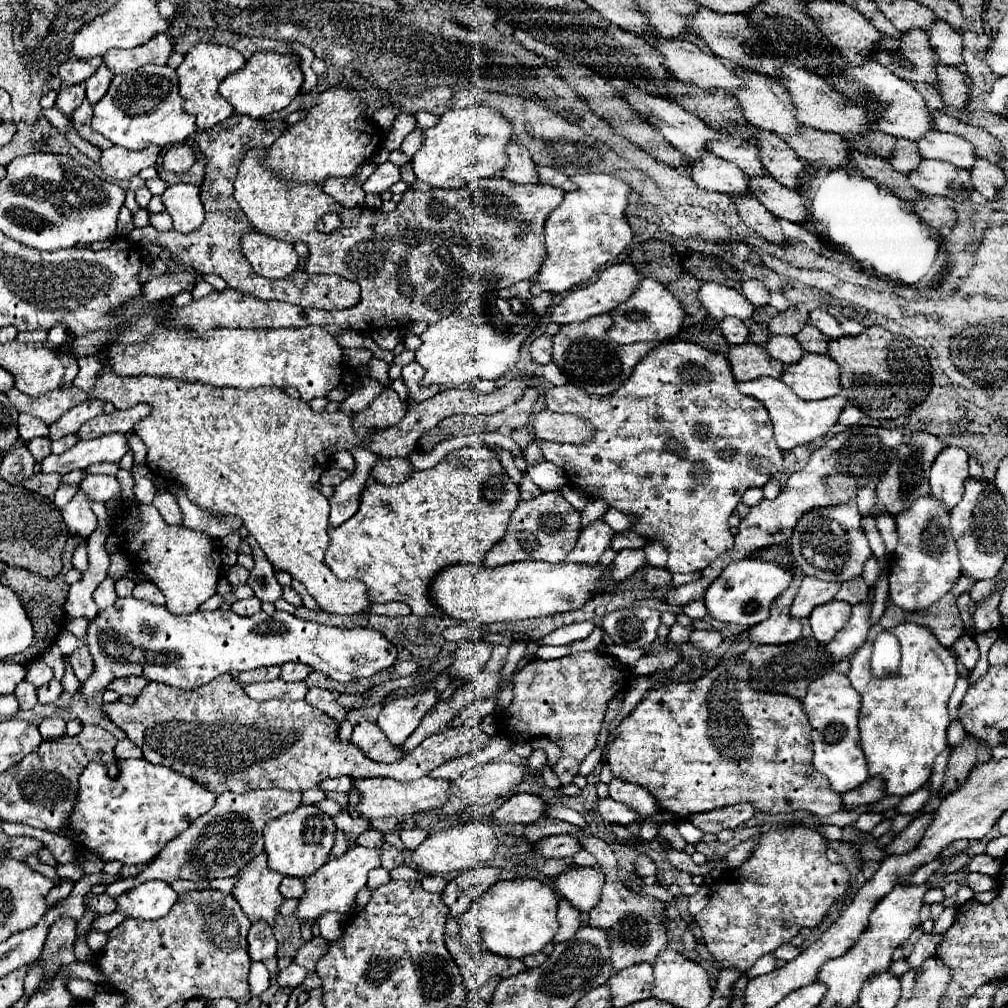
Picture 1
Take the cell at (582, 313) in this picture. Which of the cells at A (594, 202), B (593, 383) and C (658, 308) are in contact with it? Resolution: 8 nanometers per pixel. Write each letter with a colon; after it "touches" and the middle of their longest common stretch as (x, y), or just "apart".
A: touches (596, 274)
B: touches (585, 320)
C: touches (628, 298)

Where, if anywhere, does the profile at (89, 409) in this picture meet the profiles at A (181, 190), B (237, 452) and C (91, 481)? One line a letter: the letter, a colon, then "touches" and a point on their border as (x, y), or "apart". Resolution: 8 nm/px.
A: apart
B: touches (75, 406)
C: apart

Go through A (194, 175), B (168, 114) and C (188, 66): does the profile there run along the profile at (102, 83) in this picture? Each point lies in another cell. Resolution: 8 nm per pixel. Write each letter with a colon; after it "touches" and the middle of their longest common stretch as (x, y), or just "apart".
A: apart
B: touches (105, 93)
C: apart

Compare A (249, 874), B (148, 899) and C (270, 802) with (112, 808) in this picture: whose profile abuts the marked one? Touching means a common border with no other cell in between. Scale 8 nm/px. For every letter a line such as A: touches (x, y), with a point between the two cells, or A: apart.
A: apart
B: apart
C: touches (187, 827)

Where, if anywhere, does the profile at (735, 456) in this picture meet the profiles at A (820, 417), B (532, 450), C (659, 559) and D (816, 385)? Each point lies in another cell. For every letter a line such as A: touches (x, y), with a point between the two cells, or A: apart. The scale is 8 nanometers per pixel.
A: touches (765, 408)
B: touches (541, 451)
C: touches (664, 547)
D: apart

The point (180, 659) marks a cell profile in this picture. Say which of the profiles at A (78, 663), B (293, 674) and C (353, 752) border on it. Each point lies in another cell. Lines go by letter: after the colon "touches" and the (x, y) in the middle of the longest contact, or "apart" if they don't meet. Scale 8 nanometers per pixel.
A: touches (92, 662)
B: touches (299, 662)
C: touches (188, 688)

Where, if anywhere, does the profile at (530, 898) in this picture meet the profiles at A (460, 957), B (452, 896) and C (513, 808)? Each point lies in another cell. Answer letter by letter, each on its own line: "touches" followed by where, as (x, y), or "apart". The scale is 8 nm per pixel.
A: touches (503, 956)
B: touches (485, 892)
C: apart

